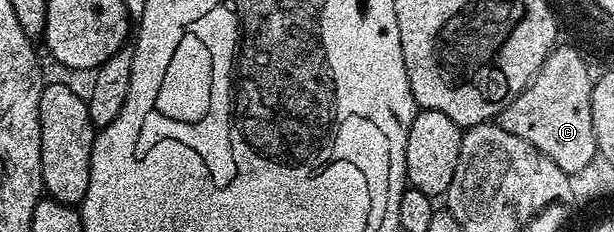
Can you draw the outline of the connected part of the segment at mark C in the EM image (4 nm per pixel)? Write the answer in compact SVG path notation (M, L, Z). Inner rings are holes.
M559 44L544 60L541 70L533 82L508 104L498 115L496 122L504 128L504 132L512 132L512 136L520 136L520 140L528 140L541 154L546 154L565 174L574 174L592 164L598 154L596 132L592 128L592 88L595 79L590 78L590 70L586 67L587 59L577 45Z

